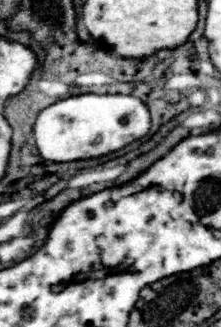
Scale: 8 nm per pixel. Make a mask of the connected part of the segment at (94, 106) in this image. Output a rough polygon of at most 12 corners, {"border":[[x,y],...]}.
{"border":[[80,94],[34,122],[48,162],[100,158],[150,130],[136,96]]}

